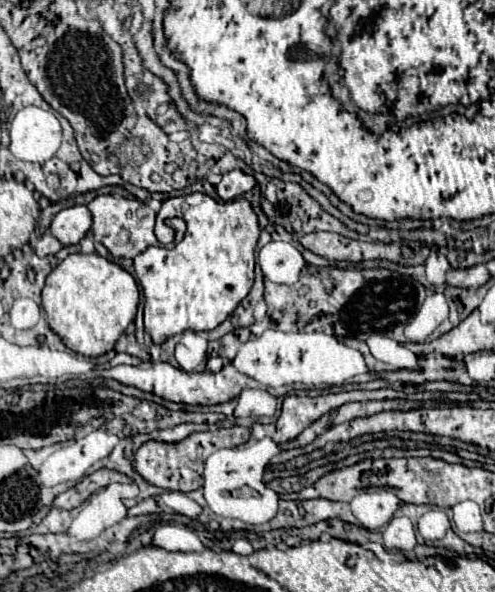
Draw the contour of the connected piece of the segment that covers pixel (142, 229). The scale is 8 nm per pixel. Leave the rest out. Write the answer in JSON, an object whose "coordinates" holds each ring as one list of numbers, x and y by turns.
{"coordinates":[[110,194,96,196,88,210,94,218,92,236,102,242,118,258,134,258,138,252,144,252,148,246,162,246,154,234,154,210,136,198,114,198]]}

